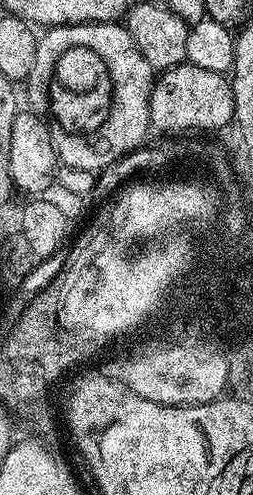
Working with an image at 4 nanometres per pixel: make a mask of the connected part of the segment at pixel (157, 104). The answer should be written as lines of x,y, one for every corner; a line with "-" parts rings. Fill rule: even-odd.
187,61
159,72
152,85
148,121
160,131
216,131
234,119
232,84
221,72
198,69

